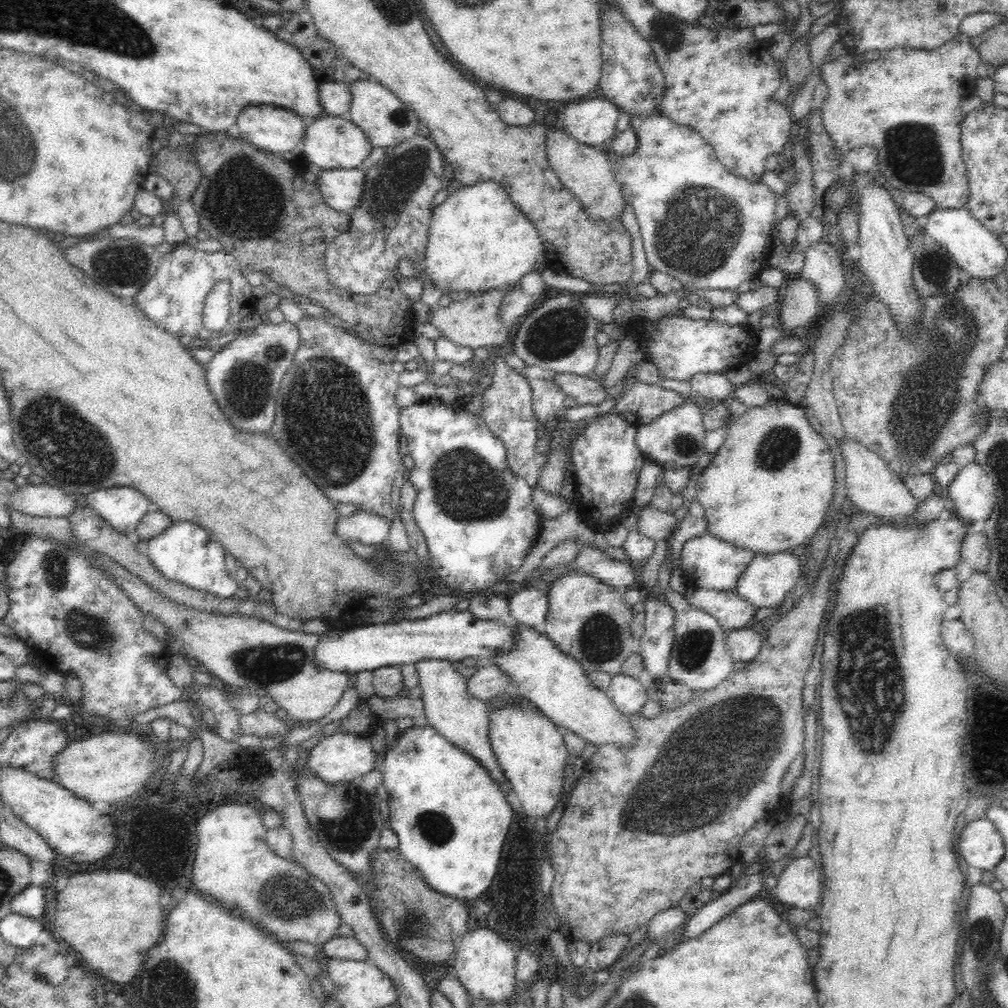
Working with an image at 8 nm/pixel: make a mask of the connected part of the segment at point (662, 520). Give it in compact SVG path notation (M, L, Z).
M649 504L635 510L637 516L638 532L643 536L654 540L666 540L669 534L676 528L674 513L662 512Z

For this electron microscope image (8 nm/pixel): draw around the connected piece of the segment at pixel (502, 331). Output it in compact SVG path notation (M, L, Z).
M490 290L482 296L471 294L464 302L451 302L448 306L438 306L428 310L428 324L439 330L442 338L452 341L460 346L470 348L506 347L510 327L499 322L498 308L501 307L504 292Z

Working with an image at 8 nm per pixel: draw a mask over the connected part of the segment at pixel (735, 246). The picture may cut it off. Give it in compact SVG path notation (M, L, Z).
M658 112L652 114L630 114L630 126L636 133L637 146L634 152L628 156L620 156L614 151L606 152L608 162L612 173L614 173L614 180L620 185L625 202L632 207L634 217L638 221L639 231L643 238L643 245L647 257L647 264L652 271L658 271L678 279L683 285L685 294L691 292L696 293L701 290L720 290L720 291L737 291L738 288L746 281L751 281L760 276L760 274L768 266L768 257L770 257L770 250L768 244L771 240L772 225L775 222L775 212L777 205L777 194L762 181L752 182L744 177L732 174L722 166L718 160L715 150L700 136L699 132L694 132L692 128L676 124L672 119L662 115Z

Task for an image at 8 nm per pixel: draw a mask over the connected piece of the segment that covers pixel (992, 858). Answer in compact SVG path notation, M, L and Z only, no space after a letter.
M986 818L969 822L957 837L957 851L969 866L991 871L1003 857L1004 841Z

